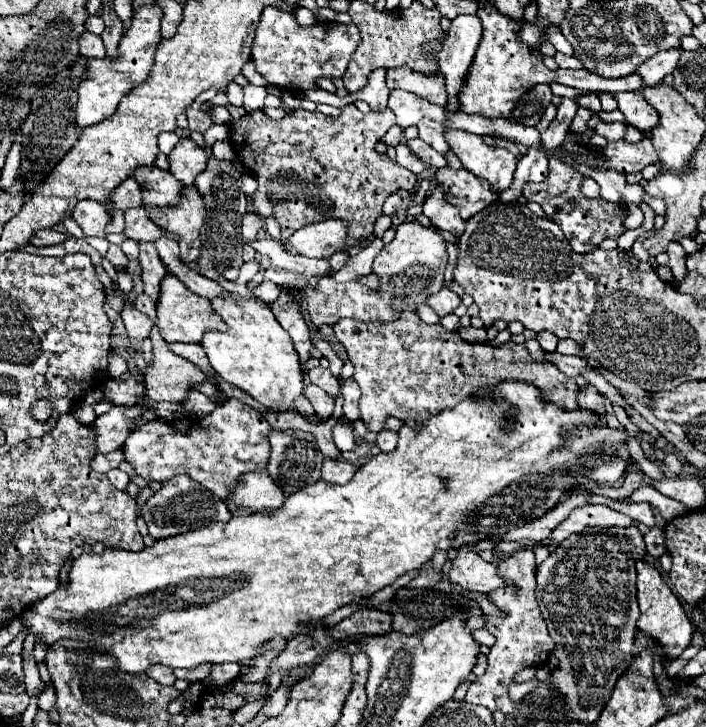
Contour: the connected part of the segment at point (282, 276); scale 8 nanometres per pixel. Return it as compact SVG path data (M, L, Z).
M273 239L253 241L251 245L255 247L257 253L271 257L271 267L263 271L263 277L277 285L293 285L295 281L311 281L315 277L333 275L329 259L293 257L285 253L279 241L273 241Z

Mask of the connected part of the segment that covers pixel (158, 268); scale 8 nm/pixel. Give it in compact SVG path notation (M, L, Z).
M139 243L141 247L141 269L143 269L143 283L145 283L145 293L157 301L159 293L161 293L161 281L167 275L167 269L163 269L163 261L161 257L155 253L153 243Z

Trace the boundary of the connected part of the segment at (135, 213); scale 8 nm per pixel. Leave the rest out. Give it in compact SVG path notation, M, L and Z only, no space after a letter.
M131 207L125 211L125 235L135 241L155 241L163 231L157 229L143 207Z

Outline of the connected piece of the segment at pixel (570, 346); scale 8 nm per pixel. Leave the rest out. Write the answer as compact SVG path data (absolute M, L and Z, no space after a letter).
M561 339L559 345L557 345L557 351L563 353L563 355L579 355L579 357L583 357L581 349L577 347L577 343L573 339Z

